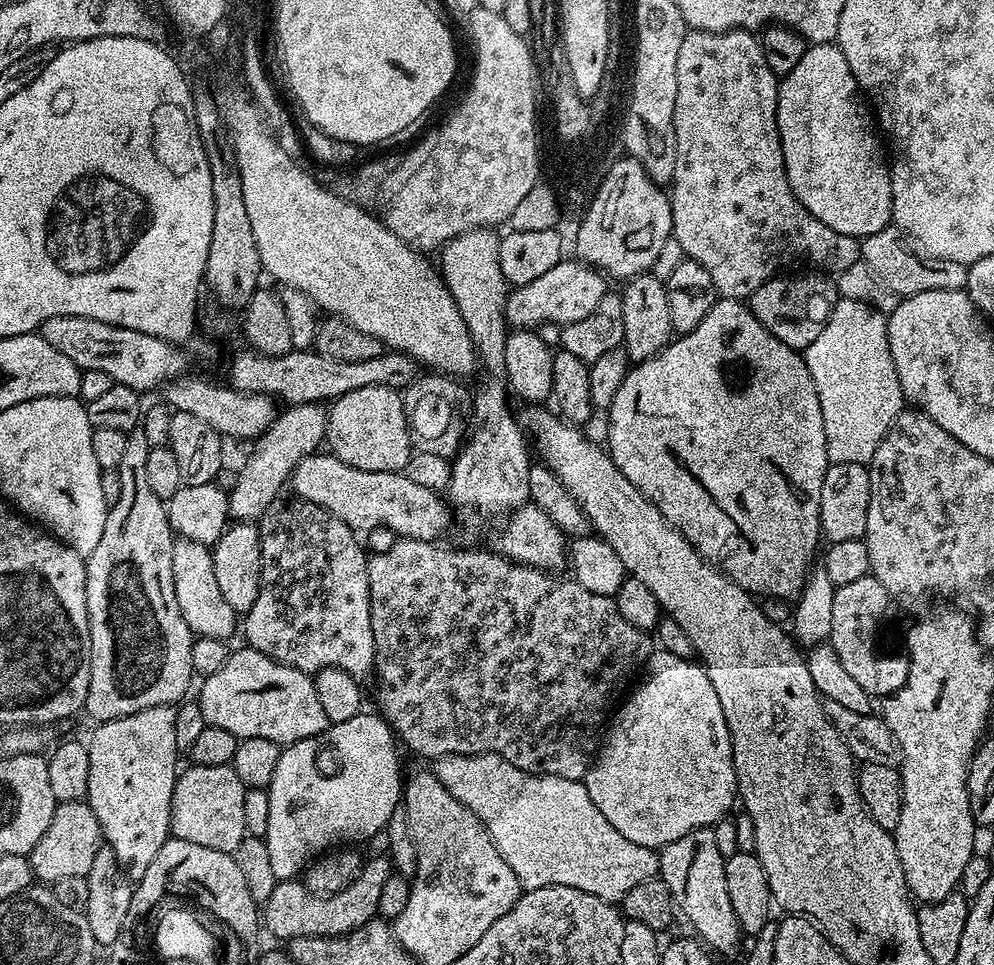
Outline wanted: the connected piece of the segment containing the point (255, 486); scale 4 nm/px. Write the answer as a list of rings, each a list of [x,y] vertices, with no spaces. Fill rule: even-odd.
[[[323,403],[319,404],[294,404],[285,407],[273,420],[272,425],[261,436],[255,437],[252,453],[248,461],[239,469],[238,480],[228,492],[228,514],[236,522],[256,522],[266,510],[281,495],[280,487],[289,483],[298,462],[302,462],[306,456],[315,456],[321,451],[328,435],[328,414]]]

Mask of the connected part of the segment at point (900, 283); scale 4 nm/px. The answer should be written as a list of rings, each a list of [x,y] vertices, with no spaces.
[[[889,226],[860,240],[860,258],[863,264],[874,270],[876,277],[901,298],[922,294],[926,290],[964,290],[968,287],[969,265],[950,262],[950,258],[938,258],[927,254],[915,256],[902,239],[899,228]]]

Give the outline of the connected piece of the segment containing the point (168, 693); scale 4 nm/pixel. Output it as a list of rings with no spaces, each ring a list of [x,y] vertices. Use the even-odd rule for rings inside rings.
[[[135,427],[128,433],[126,450],[122,457],[122,466],[118,469],[122,478],[122,494],[118,494],[118,502],[114,502],[108,509],[106,518],[106,530],[102,530],[102,539],[98,546],[86,558],[88,569],[86,570],[86,610],[88,611],[88,625],[90,626],[90,686],[86,694],[86,702],[83,706],[85,713],[93,716],[93,721],[103,722],[105,720],[117,720],[130,714],[138,714],[147,708],[162,708],[165,706],[176,706],[185,699],[188,687],[194,681],[192,663],[190,662],[190,650],[192,649],[193,635],[182,618],[182,610],[178,598],[174,598],[174,570],[172,569],[172,546],[174,533],[168,521],[168,510],[165,501],[150,490],[146,483],[146,454],[149,447],[146,442],[146,434],[139,427]]]

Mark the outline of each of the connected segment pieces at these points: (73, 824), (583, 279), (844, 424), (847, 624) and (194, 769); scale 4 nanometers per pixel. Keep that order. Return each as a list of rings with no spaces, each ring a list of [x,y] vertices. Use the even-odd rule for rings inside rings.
[[[75,800],[57,804],[54,818],[50,818],[50,826],[46,826],[46,834],[38,838],[34,850],[27,855],[28,865],[32,867],[33,877],[48,886],[58,878],[87,877],[90,866],[94,866],[94,854],[98,854],[101,846],[98,818],[94,818],[94,810],[88,803]]]
[[[565,258],[558,262],[558,266],[546,270],[542,278],[534,278],[534,282],[513,287],[508,294],[504,316],[516,330],[536,330],[541,327],[539,324],[563,326],[591,314],[609,288],[609,281],[595,268],[579,259]]]
[[[837,299],[818,338],[810,342],[802,355],[810,370],[810,378],[814,378],[814,390],[818,390],[829,461],[834,464],[854,462],[867,465],[898,414],[906,408],[904,391],[898,382],[898,370],[894,370],[894,358],[890,354],[888,316],[866,302]]]
[[[870,574],[837,588],[834,594],[834,623],[830,625],[827,643],[834,646],[842,667],[854,677],[854,682],[858,682],[858,686],[862,686],[862,690],[873,698],[893,696],[908,680],[907,655],[883,656],[876,645],[880,623],[888,612],[888,603],[890,597],[886,586],[882,586],[882,582]]]
[[[192,764],[176,777],[170,802],[171,835],[177,840],[208,846],[211,850],[234,854],[245,833],[243,822],[244,783],[234,774],[231,764],[198,766]]]

